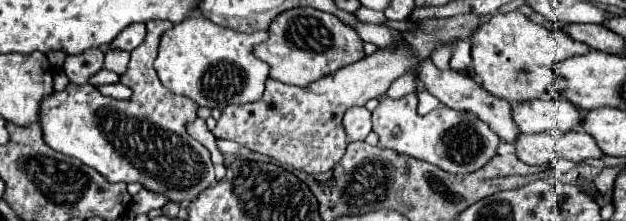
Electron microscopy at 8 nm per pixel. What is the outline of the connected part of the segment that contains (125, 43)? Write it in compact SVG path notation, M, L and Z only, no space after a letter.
M132 24L128 28L124 28L124 32L120 32L120 36L116 36L116 40L110 44L110 48L120 48L126 52L132 52L140 42L144 42L146 36L146 24Z

